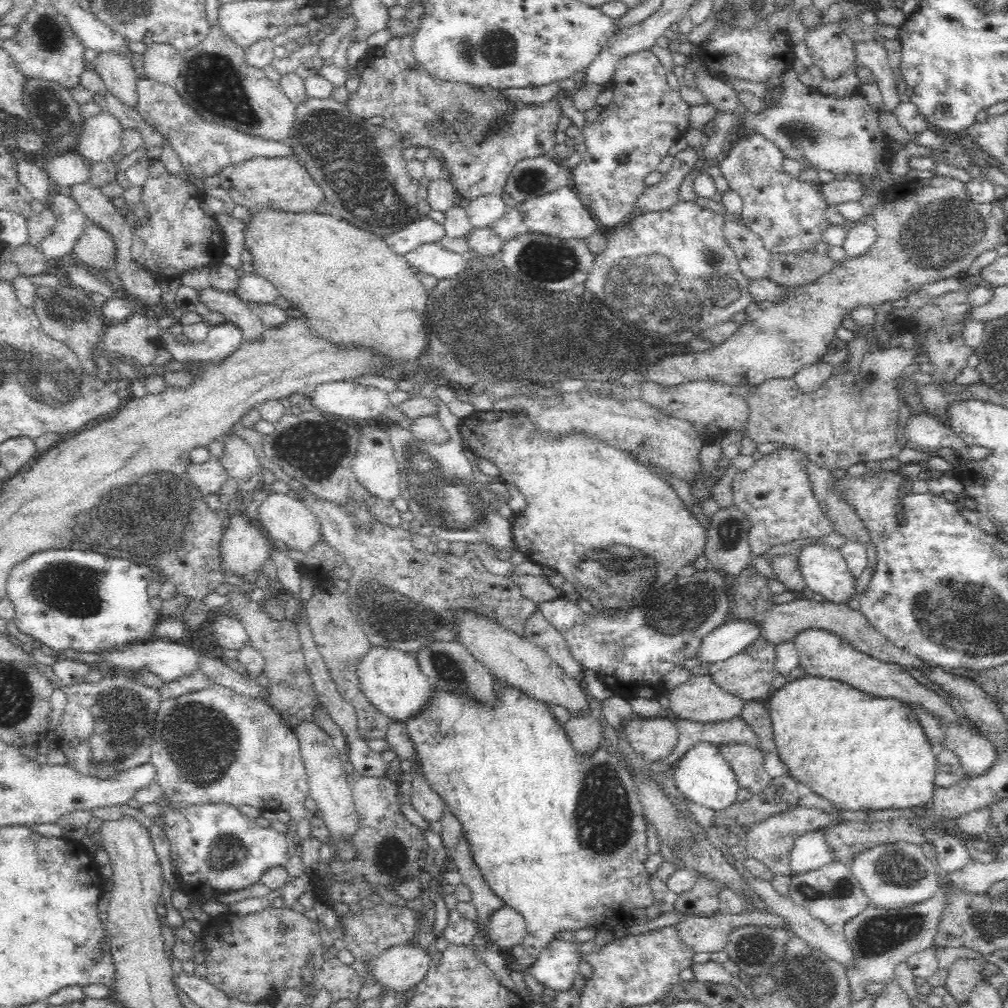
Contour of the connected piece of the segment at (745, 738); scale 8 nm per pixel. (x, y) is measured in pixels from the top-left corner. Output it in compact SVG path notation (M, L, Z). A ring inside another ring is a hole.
M740 716L724 722L710 722L702 724L702 740L712 743L716 747L722 744L746 744L757 747L757 738L751 728L741 719Z

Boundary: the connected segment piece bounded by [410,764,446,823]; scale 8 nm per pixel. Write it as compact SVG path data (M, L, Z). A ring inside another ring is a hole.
M416 765L412 766L413 792L411 804L426 822L440 822L446 805L444 800L429 786Z

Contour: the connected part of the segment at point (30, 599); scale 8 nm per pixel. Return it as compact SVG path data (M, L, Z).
M42 550L9 572L6 594L15 606L13 620L22 634L31 636L36 644L46 644L55 652L66 649L78 652L100 652L117 644L135 643L146 638L160 618L149 605L148 585L155 574L130 560L116 559L94 552L78 550Z

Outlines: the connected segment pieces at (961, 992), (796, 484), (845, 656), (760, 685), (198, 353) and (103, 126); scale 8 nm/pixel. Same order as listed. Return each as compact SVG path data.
M958 958L948 968L948 977L943 986L948 994L962 1004L969 1000L974 987L982 981L980 976L981 958Z
M788 447L772 456L757 456L754 466L750 470L736 473L731 483L733 506L746 515L748 521L747 537L751 555L763 556L770 552L770 548L778 544L786 544L798 538L822 538L834 531L832 519L826 516L822 507L814 496L807 474L803 471L803 462L808 458L795 448Z
M810 628L810 630L804 630L804 632L795 636L793 641L799 654L800 666L808 676L837 680L874 698L893 698L909 706L914 711L916 708L920 708L926 714L930 714L934 720L937 720L943 729L950 727L950 724L964 724L964 722L967 722L971 730L975 730L977 734L981 734L981 738L986 738L991 743L988 733L978 723L974 723L959 708L952 707L952 704L948 703L948 700L944 699L942 695L920 683L918 679L906 671L907 667L896 663L882 662L867 654L858 652L843 638L830 634L826 630Z
M761 637L743 648L742 652L708 666L708 675L710 675L711 682L715 686L719 686L724 692L729 692L735 698L743 700L744 703L750 702L750 700L766 701L773 691L770 682L772 682L776 673L775 645Z
M232 323L211 326L206 340L182 344L166 329L160 329L160 345L174 360L185 364L221 364L243 344L242 333Z
M107 111L85 119L80 144L76 146L75 152L82 157L88 168L92 164L106 163L110 156L118 152L124 130Z

